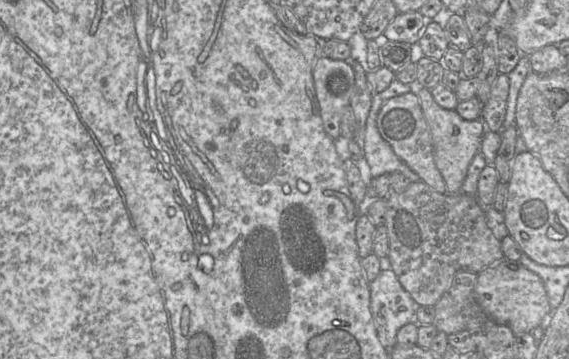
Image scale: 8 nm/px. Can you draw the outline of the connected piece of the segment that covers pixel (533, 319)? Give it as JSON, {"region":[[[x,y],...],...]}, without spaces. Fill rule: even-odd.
{"region":[[[503,259],[477,274],[476,299],[482,310],[497,324],[508,327],[515,336],[548,326],[552,309],[543,281],[519,261]]]}

